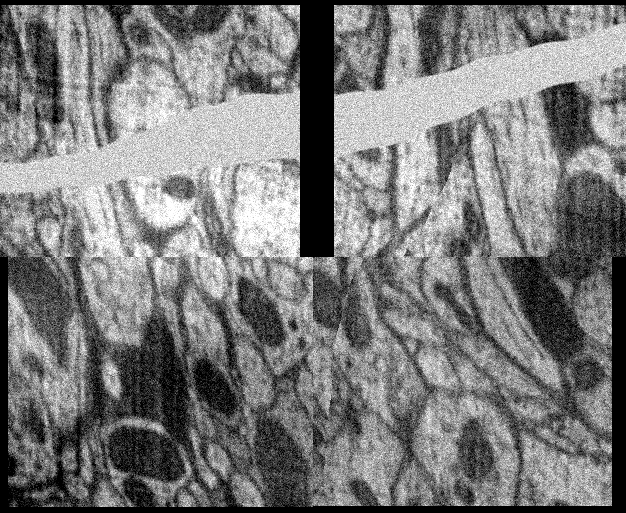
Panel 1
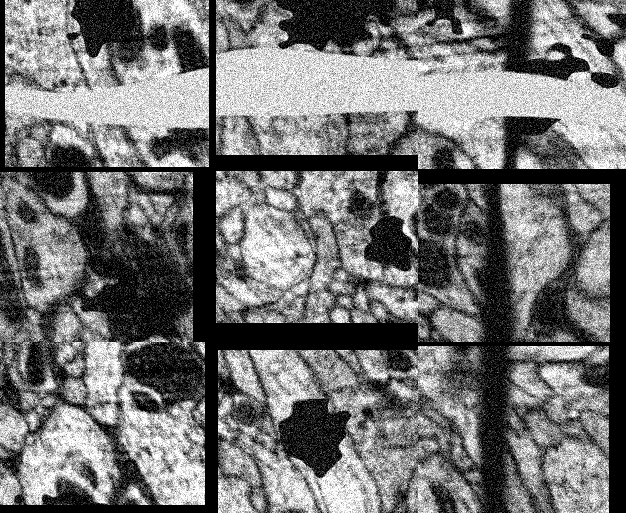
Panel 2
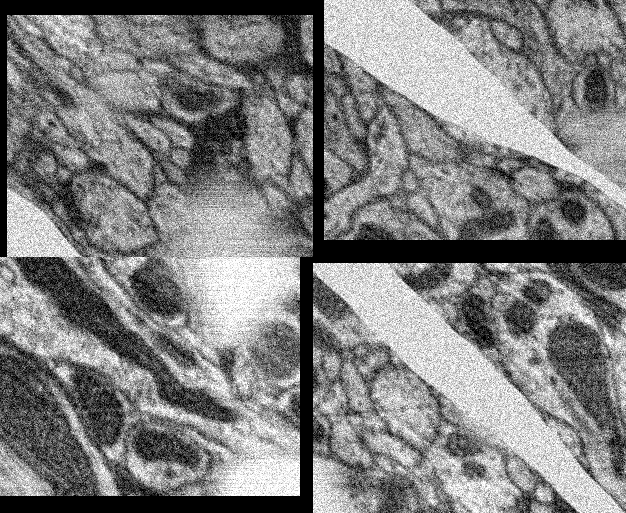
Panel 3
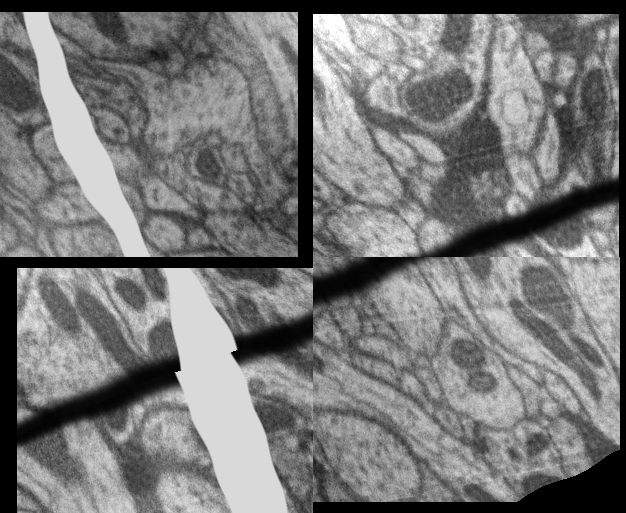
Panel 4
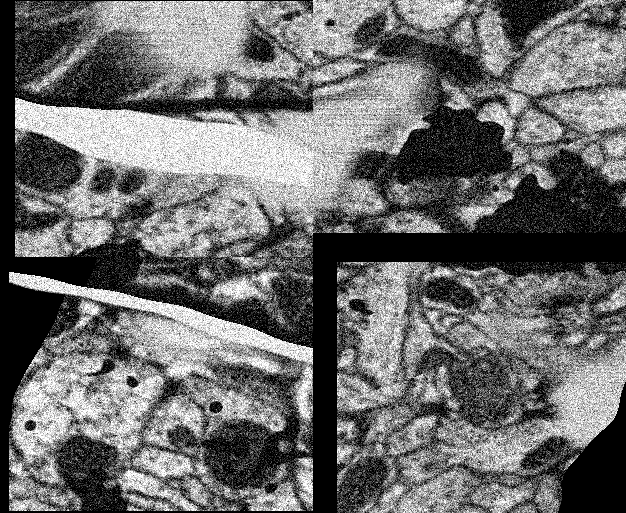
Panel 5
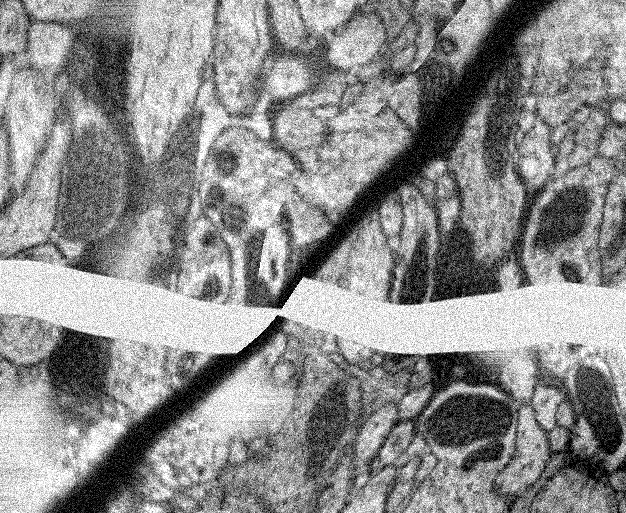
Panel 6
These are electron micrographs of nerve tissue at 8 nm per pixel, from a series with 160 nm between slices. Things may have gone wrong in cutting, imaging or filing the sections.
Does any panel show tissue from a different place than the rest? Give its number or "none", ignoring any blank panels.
none

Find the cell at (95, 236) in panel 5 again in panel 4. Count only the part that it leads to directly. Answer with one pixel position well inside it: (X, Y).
(167, 234)

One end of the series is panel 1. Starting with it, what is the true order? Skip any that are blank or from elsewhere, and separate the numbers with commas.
1, 6, 2, 4, 3, 5

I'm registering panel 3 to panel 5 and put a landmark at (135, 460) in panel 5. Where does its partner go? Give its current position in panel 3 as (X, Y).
(360, 449)

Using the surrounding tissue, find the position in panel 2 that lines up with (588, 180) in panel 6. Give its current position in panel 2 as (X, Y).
(15, 203)

